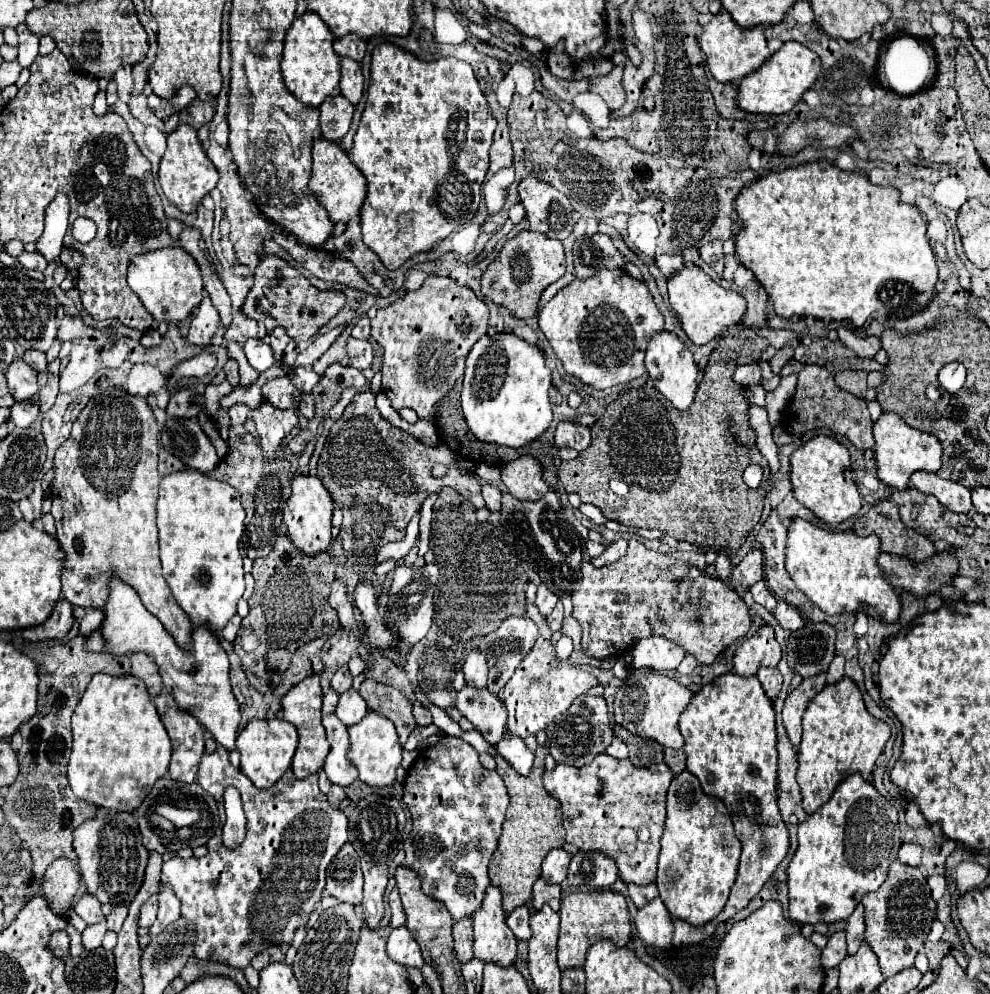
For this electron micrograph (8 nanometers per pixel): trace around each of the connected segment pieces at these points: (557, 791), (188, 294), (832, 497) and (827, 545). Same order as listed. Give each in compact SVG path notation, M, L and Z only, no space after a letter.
M597 754L587 766L575 768L567 764L555 764L553 770L543 772L543 786L551 796L555 796L563 806L563 826L567 832L567 842L579 850L601 850L609 854L619 866L619 878L625 884L649 884L657 874L659 838L663 834L665 822L665 794L673 772L669 766L657 764L649 768L633 766L631 760L615 760L609 754Z
M169 246L133 256L127 272L127 282L129 288L141 298L143 306L153 314L155 320L181 322L203 300L203 282L199 266L193 260L193 256L179 246Z
M819 434L791 454L791 482L797 502L807 506L821 522L839 526L861 510L861 496L851 476L849 452L835 438Z
M797 518L789 526L785 568L797 588L825 614L865 612L877 620L897 622L901 614L901 600L877 564L879 554L879 536L861 538L855 532L831 532Z

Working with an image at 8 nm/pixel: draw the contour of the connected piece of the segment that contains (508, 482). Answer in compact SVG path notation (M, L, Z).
M529 454L505 464L501 468L501 480L519 500L539 500L549 490L543 480L541 462Z

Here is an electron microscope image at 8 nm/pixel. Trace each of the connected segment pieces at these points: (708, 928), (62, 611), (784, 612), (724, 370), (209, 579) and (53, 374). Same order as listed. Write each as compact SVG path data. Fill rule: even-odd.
M723 674L717 676L713 682L709 682L701 692L697 692L691 698L691 704L683 710L679 718L681 734L685 738L685 754L687 754L687 770L695 774L701 782L701 788L709 792L709 796L719 796L725 806L729 808L733 816L733 826L735 834L743 844L741 852L741 862L739 862L739 872L737 880L731 888L731 896L727 900L727 906L715 916L711 922L703 926L693 926L685 920L675 920L675 936L673 942L675 946L681 944L697 944L711 936L717 928L717 922L729 920L733 914L737 914L741 908L749 904L749 900L761 890L761 886L769 880L769 876L777 870L779 862L785 858L789 850L789 834L787 828L781 820L781 812L777 808L777 736L775 736L775 710L771 700L767 698L765 690L761 688L761 682L757 676L739 676L739 674Z
M59 600L59 604L55 606L49 620L45 620L45 624L39 624L39 626L33 626L33 628L19 632L19 638L23 638L25 642L57 640L57 638L63 638L71 626L73 626L71 604L67 600Z
M779 600L779 604L777 604L777 608L775 608L773 614L775 614L775 618L779 620L779 624L785 630L797 630L801 626L801 622L803 622L799 610L793 608L793 606L789 606L789 604L785 604L783 600Z
M751 328L741 330L739 336L721 338L717 348L709 356L701 386L695 392L691 408L683 412L673 408L673 404L655 388L645 386L641 390L633 388L623 392L591 426L591 446L585 452L579 452L575 460L561 462L559 480L565 492L577 492L581 496L581 502L599 506L609 520L617 520L625 526L659 528L677 540L713 546L715 550L723 552L739 550L761 518L763 500L769 488L770 468L757 448L757 434L749 426L749 400L745 396L745 386L731 380L731 362L733 358L737 358L735 362L753 364L761 358L761 352L765 348L767 340L759 338ZM753 463L765 467L764 482L755 490L743 482L745 468ZM613 478L627 482L627 496L617 496L609 488L609 480Z
M179 470L161 478L157 526L163 576L195 626L209 624L221 630L237 614L237 602L245 592L239 552L243 520L241 494L227 482L209 478L201 470Z
M55 360L55 362L49 364L47 374L49 374L47 384L45 384L45 386L41 388L41 392L39 392L39 404L41 404L43 408L49 408L49 406L55 402L57 394L59 394L59 360Z

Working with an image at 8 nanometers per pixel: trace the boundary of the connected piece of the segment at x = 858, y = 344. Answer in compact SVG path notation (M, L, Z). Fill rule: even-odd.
M843 328L839 330L839 340L861 358L873 358L875 352L881 348L881 340L877 336L857 338L855 334L851 334L849 330L843 330Z

